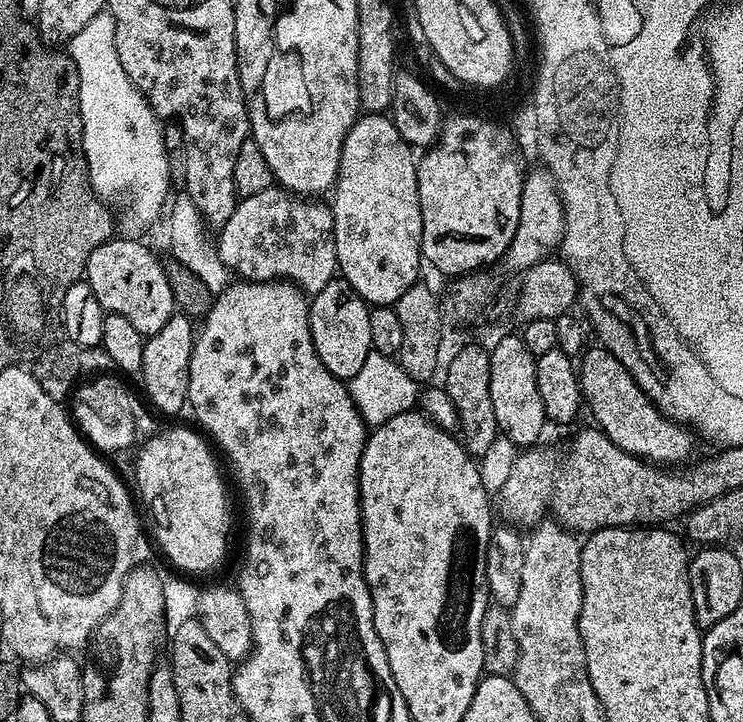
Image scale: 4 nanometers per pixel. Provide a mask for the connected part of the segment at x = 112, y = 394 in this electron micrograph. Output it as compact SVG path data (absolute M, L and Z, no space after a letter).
M93 375L76 384L70 396L70 415L76 428L97 452L108 458L113 458L127 448L135 449L158 428L155 420L157 417L150 411L149 405L138 392L136 397L135 390L126 381L114 375Z

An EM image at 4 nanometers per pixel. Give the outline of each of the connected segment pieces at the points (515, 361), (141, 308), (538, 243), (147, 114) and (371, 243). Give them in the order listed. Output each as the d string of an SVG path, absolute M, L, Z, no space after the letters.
M501 335L498 343L491 345L490 358L490 402L494 402L494 418L502 436L517 446L532 446L549 423L542 406L542 394L538 394L537 357L526 350L523 335Z
M113 238L98 246L88 259L86 279L105 313L112 315L113 312L129 320L141 332L141 337L147 338L162 330L177 311L161 257L156 257L146 245L136 240Z
M531 169L525 175L518 230L515 231L515 237L500 259L500 267L502 266L506 272L522 274L541 260L547 259L559 240L561 243L566 230L566 210L559 196L559 189L545 169L537 169L534 171Z
M103 10L95 14L94 18L67 42L66 52L72 57L78 70L82 142L84 157L88 163L88 180L92 183L92 188L105 202L113 205L125 204L128 207L128 216L134 223L154 223L164 208L163 204L169 203L170 165L168 148L164 145L164 125L149 104L148 97L128 77L126 70L122 70L122 62L116 49L116 19L111 11Z
M364 114L347 129L348 133L342 136L340 146L340 165L336 171L336 182L334 191L331 193L330 207L332 217L334 218L334 234L336 235L336 263L338 272L346 281L346 284L353 288L358 295L369 306L375 305L395 305L397 300L402 298L402 294L406 294L406 290L410 290L412 284L417 283L420 272L420 264L422 265L422 257L420 255L420 243L422 242L422 210L420 209L420 199L418 198L418 178L416 177L417 157L414 155L412 145L402 138L402 134L398 134L398 130L394 126L394 122L384 114Z

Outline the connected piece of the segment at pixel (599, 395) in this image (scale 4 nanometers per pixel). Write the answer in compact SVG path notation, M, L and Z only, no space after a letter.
M589 347L583 353L578 364L578 375L580 377L580 394L583 403L592 411L595 427L606 433L610 442L618 446L623 452L629 452L631 456L639 456L641 460L651 462L656 466L680 466L685 463L684 459L692 452L692 436L684 424L677 422L673 417L662 414L657 408L655 399L643 392L641 381L637 380L630 370L626 368L607 347Z

